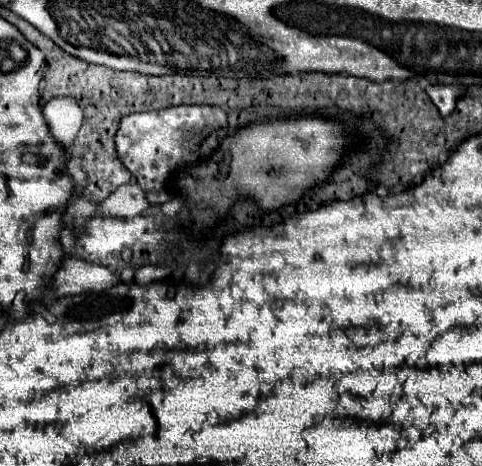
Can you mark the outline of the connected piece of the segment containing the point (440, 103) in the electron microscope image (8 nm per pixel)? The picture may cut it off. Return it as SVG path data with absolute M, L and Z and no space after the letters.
M436 84L436 86L428 86L428 88L426 88L426 94L428 94L430 100L434 102L434 106L438 108L440 116L448 116L448 114L454 112L456 100L466 94L466 86Z

